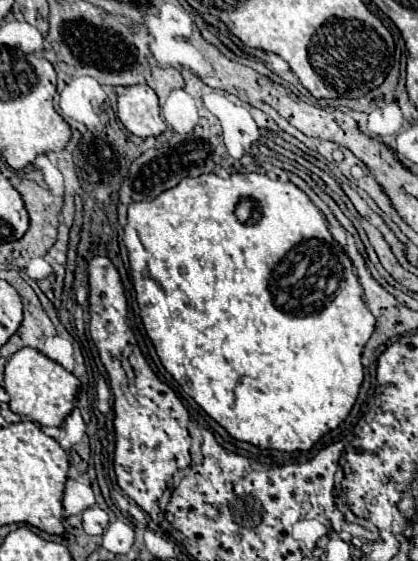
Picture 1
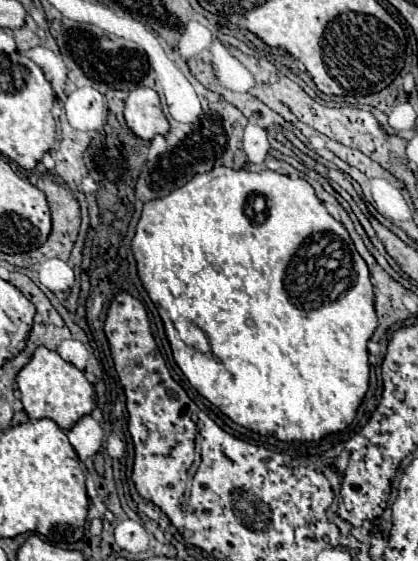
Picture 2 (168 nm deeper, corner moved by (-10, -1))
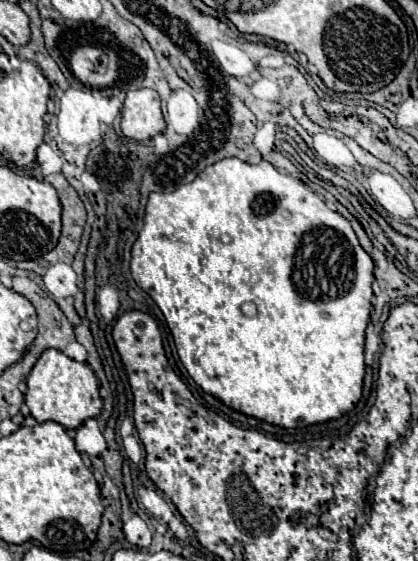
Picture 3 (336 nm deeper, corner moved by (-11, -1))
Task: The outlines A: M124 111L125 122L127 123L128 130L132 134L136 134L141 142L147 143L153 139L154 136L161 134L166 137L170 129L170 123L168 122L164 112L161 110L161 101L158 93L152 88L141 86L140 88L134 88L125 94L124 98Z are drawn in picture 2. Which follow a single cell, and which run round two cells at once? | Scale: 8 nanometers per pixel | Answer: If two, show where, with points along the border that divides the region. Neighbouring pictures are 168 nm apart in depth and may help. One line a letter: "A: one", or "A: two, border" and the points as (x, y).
A: one

